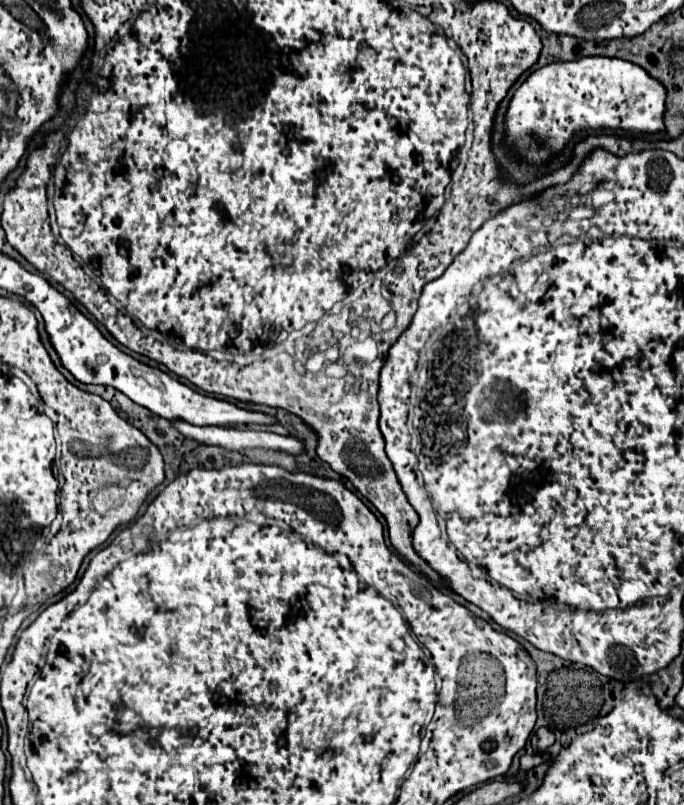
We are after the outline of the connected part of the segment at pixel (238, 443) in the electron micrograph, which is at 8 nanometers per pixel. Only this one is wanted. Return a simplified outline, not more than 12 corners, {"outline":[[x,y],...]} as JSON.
{"outline":[[173,423],[179,433],[203,445],[225,449],[265,447],[291,455],[303,443],[291,435],[193,427]]}

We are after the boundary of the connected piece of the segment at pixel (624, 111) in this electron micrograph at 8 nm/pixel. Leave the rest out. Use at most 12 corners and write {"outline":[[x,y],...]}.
{"outline":[[583,57],[515,91],[507,145],[547,163],[579,129],[665,129],[665,87]]}

